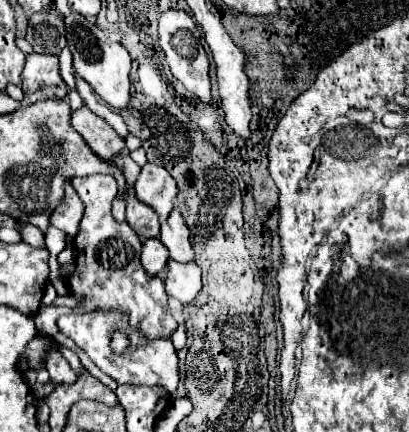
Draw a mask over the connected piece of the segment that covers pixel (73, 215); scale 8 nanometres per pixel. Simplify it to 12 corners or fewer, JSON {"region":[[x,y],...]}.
{"region":[[67,179],[51,225],[75,237],[83,203]]}

